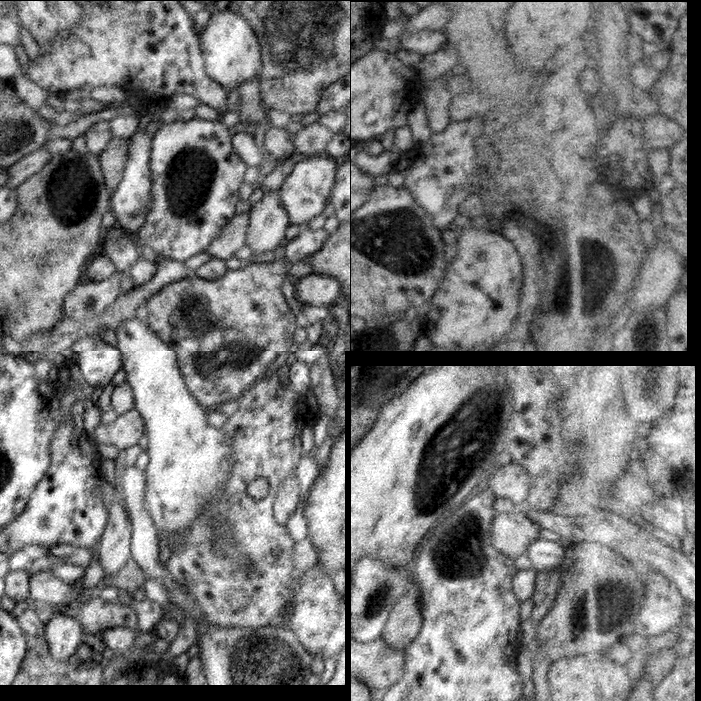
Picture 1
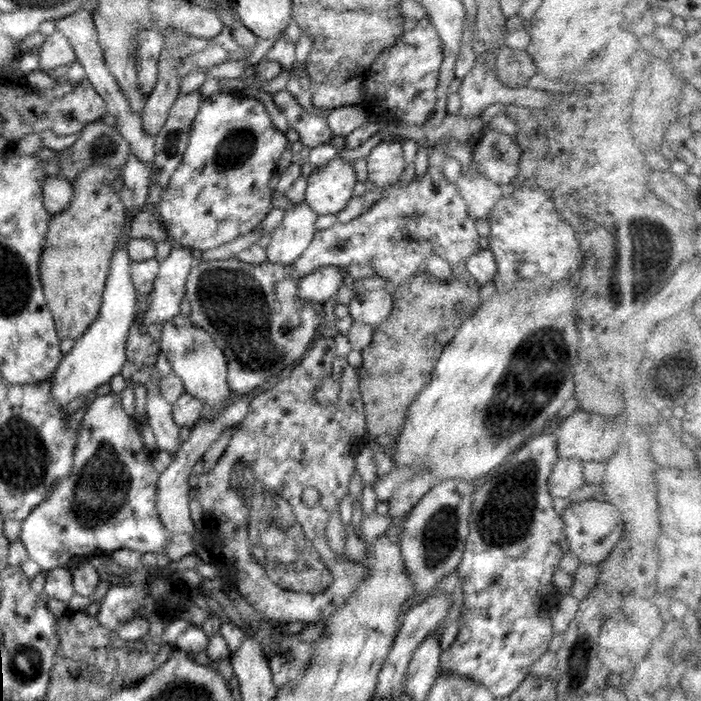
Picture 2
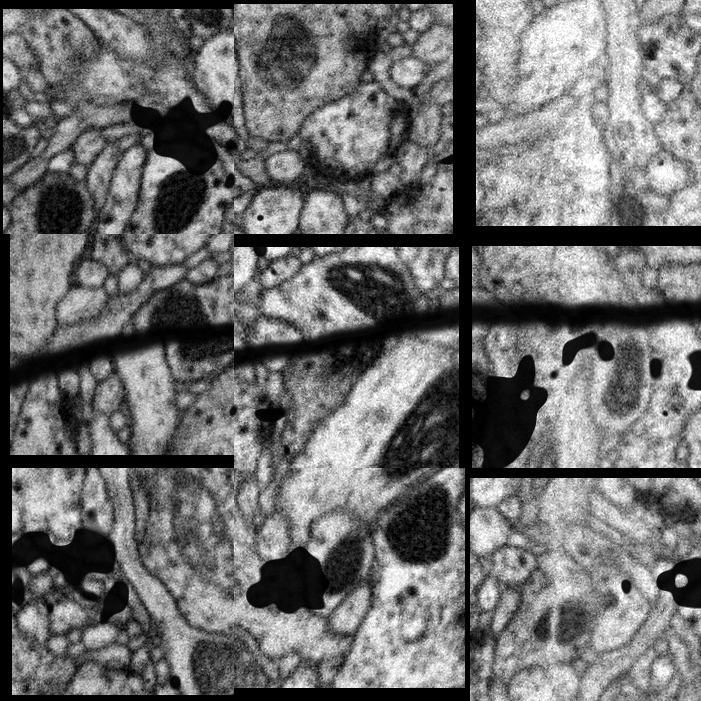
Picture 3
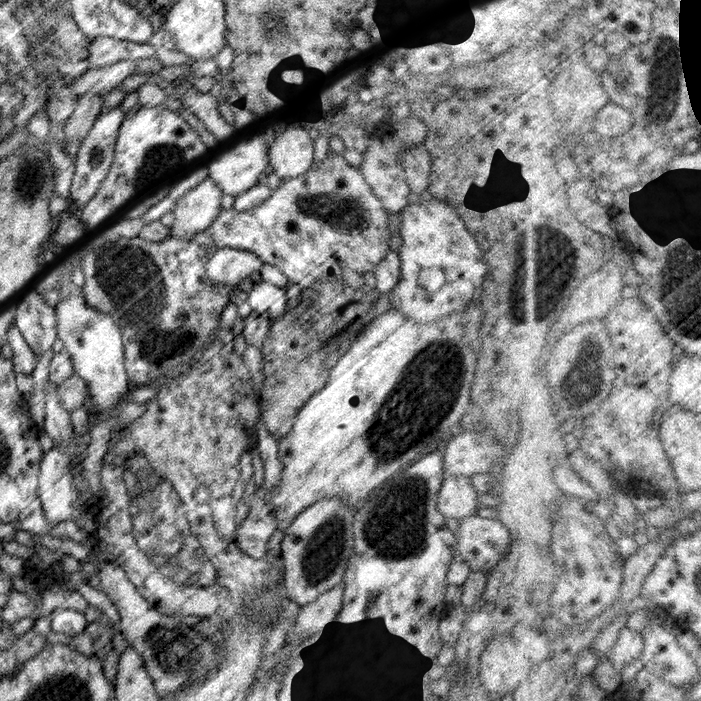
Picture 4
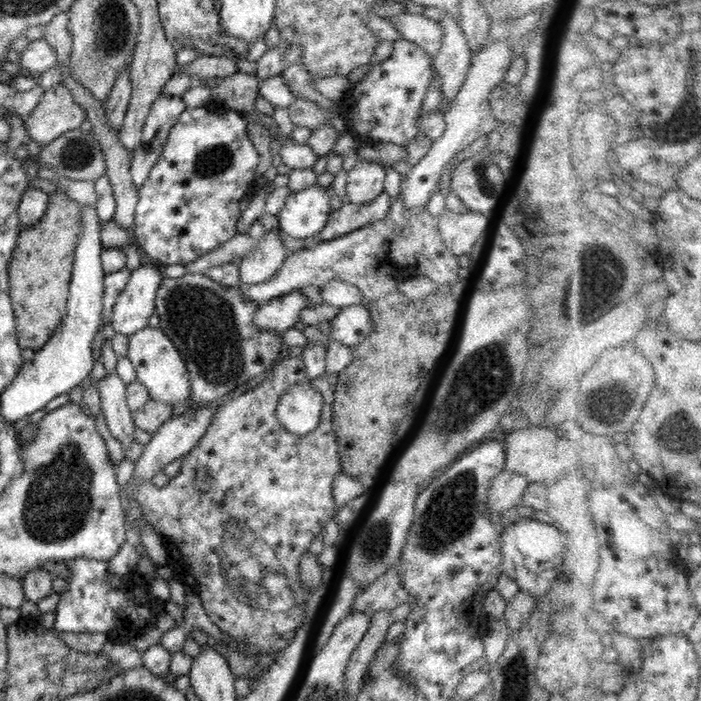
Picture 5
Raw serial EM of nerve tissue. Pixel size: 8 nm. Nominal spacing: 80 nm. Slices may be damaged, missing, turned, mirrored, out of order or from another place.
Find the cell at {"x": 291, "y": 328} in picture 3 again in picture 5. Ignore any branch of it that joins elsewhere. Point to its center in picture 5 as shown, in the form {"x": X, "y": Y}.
{"x": 281, "y": 314}

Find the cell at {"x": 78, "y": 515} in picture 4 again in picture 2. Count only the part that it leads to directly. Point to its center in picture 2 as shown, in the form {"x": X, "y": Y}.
{"x": 173, "y": 485}

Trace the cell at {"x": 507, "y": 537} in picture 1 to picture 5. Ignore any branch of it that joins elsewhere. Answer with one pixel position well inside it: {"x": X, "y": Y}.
{"x": 506, "y": 491}

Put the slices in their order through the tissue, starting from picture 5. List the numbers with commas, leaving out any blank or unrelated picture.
5, 2, 4, 3, 1

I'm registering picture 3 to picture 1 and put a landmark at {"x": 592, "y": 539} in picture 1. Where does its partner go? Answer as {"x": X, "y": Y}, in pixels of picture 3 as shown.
{"x": 558, "y": 548}

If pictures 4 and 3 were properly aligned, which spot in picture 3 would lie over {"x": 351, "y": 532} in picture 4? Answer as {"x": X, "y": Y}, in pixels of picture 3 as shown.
{"x": 376, "y": 535}

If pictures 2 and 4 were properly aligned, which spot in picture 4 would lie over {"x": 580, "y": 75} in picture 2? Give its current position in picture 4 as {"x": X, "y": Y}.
{"x": 492, "y": 77}

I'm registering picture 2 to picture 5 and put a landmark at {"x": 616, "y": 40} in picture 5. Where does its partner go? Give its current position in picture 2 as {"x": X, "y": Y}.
{"x": 672, "y": 21}

